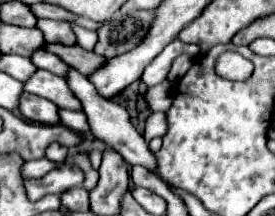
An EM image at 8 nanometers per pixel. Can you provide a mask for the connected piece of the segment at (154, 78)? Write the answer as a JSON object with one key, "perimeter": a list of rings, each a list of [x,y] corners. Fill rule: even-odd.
{"perimeter":[[[179,39],[171,41],[147,67],[145,67],[145,73],[143,73],[143,83],[147,87],[153,87],[157,83],[161,83],[165,77],[167,77],[167,69],[171,67],[171,61],[175,57],[179,57],[181,53],[199,53],[199,47],[197,45],[187,45],[187,43],[181,43]]]}

